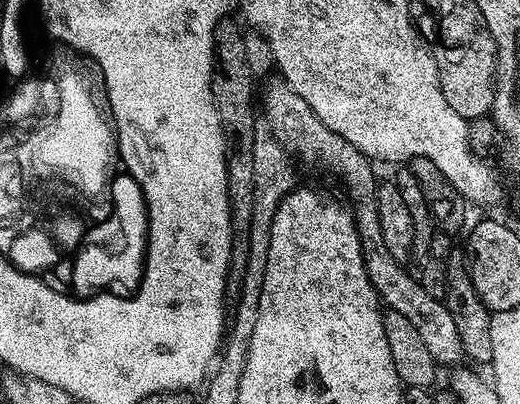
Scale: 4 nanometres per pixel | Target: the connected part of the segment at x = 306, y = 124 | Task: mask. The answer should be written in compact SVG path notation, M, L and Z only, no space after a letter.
M285 81L277 82L266 91L266 119L270 122L269 130L278 136L282 146L301 166L303 163L314 171L327 171L328 174L335 175L346 186L347 193L354 198L352 210L354 223L358 227L358 236L362 242L362 256L366 262L370 284L378 290L379 300L389 310L404 313L404 317L412 321L413 327L420 332L424 345L428 345L428 353L432 353L435 364L461 364L464 356L460 345L460 333L456 333L452 313L448 313L445 302L423 287L415 276L413 279L402 268L405 267L403 260L392 257L392 253L388 253L388 245L384 245L384 233L380 233L380 213L376 194L380 183L379 180L374 180L375 164L367 155L360 153L356 145L332 133L332 129L328 129L328 125L324 125L324 121L320 121L320 117L312 113L304 97L295 93Z

